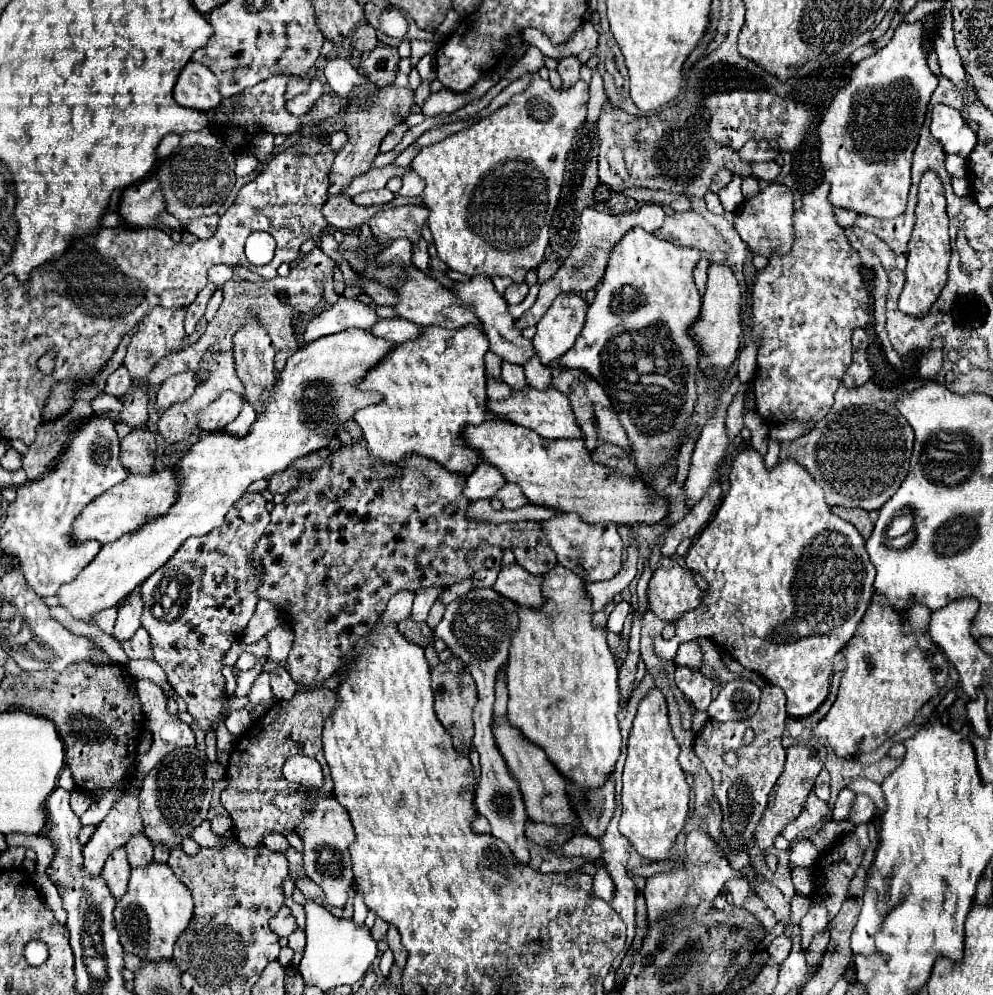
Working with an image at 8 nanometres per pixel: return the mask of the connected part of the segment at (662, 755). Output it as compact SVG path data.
M654 687L638 705L634 727L628 739L628 757L622 775L622 819L620 833L646 859L662 861L670 857L676 835L682 831L688 815L688 793L684 771L678 763L680 747L672 737L666 699Z

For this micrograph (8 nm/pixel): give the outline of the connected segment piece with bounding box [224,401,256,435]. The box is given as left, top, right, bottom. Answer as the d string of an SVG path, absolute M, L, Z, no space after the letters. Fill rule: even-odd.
M244 401L242 413L236 417L236 421L232 421L230 425L226 425L224 429L226 429L228 433L234 433L234 435L244 435L244 433L248 433L250 425L254 423L254 419L256 419L256 411L252 409L250 401Z

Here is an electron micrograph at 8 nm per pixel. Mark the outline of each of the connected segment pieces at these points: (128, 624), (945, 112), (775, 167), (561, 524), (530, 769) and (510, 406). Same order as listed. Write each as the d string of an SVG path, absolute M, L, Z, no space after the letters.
M136 589L126 597L126 603L118 609L114 637L118 641L130 639L140 629L140 615L142 615L142 595Z
M936 105L932 109L932 135L942 143L946 153L968 157L976 147L976 133L964 121L962 113L948 105Z
M764 161L764 163L752 163L752 173L754 177L762 181L774 181L780 175L780 165L774 161Z
M558 513L540 523L544 535L548 537L550 547L554 549L558 563L576 575L580 575L586 583L608 581L622 569L622 549L624 543L618 535L618 525L590 525L584 523L576 513Z
M500 715L492 721L492 733L494 733L494 739L496 739L496 747L500 749L510 773L520 783L520 791L522 791L522 797L524 797L528 817L532 821L552 823L552 825L566 825L566 827L574 829L574 813L570 811L570 805L568 805L564 777L550 763L546 753L538 745L528 741L514 725L510 725L506 715Z
M528 385L522 391L512 391L510 397L504 401L488 401L488 413L492 417L504 417L514 425L532 429L544 439L580 439L582 437L580 427L574 421L568 397L552 387L540 391L540 389L534 389Z

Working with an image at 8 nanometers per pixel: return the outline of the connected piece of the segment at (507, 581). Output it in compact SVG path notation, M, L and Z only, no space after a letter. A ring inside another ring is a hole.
M504 565L498 573L498 579L494 583L494 591L512 599L518 605L542 605L542 593L540 593L542 577L530 575L520 565Z

